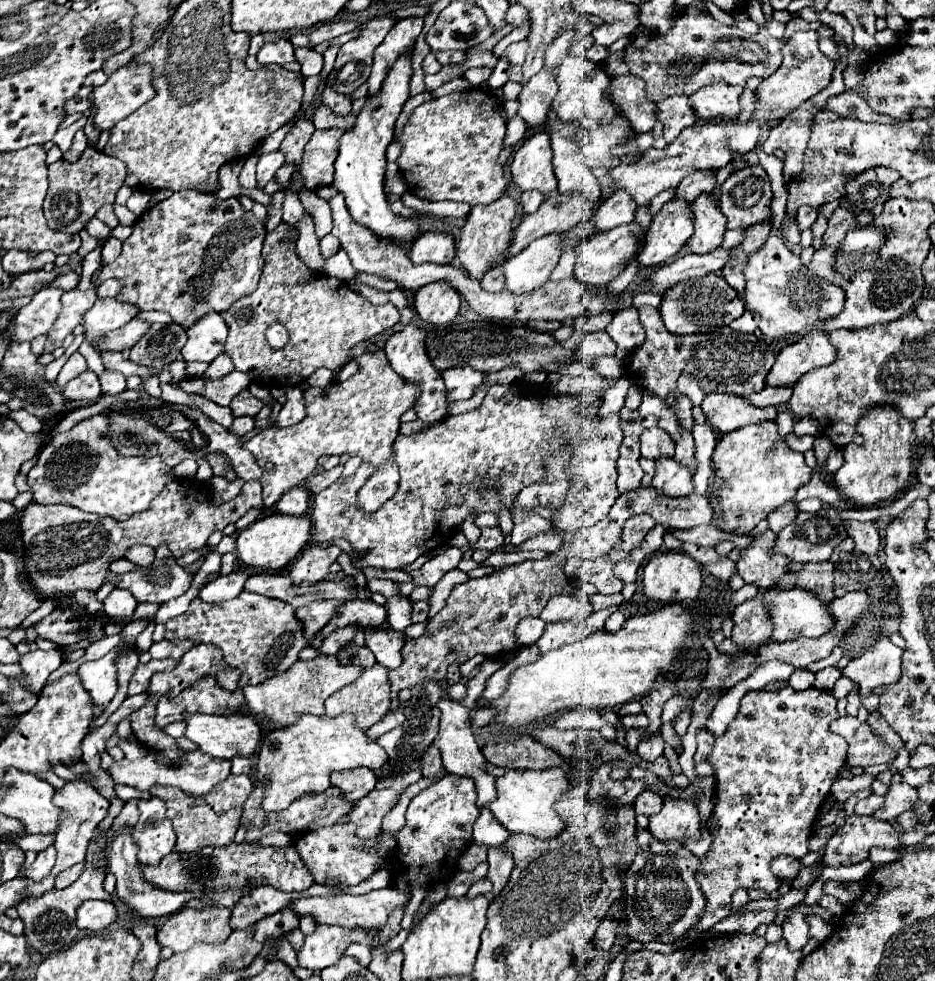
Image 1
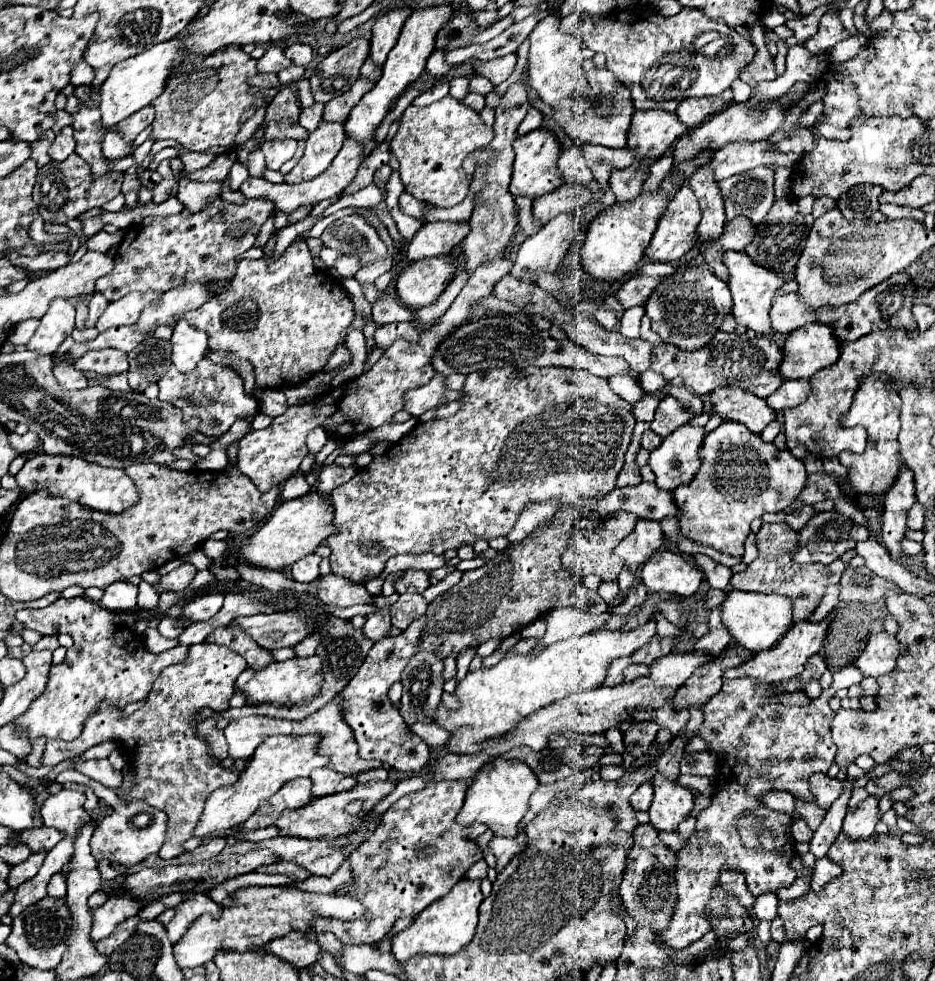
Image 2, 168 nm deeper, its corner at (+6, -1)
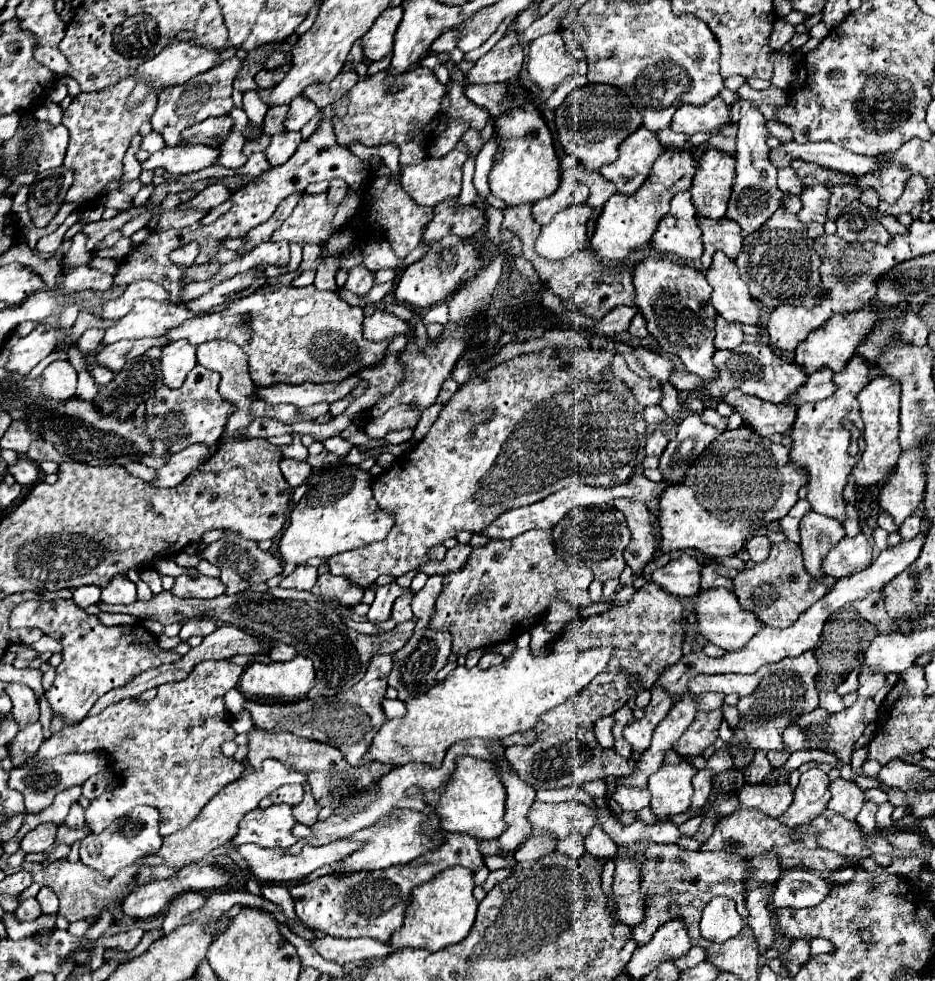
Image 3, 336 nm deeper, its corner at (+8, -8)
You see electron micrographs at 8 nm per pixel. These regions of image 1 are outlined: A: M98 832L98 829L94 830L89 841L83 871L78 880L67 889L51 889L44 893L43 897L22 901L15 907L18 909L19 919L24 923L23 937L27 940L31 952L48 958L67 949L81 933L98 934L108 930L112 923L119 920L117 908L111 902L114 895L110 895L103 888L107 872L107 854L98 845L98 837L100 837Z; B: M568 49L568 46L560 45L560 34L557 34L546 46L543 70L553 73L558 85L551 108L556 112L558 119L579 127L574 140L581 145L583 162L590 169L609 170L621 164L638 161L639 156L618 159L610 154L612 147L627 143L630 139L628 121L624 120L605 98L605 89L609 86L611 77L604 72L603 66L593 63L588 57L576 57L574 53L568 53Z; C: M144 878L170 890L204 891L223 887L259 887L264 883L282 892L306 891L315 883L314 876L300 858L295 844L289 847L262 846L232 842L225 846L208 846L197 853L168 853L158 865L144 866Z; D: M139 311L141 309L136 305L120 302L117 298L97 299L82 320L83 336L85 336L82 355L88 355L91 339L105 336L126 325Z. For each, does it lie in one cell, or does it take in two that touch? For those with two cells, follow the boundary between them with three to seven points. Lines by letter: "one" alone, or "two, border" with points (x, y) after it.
A: two, border (110, 901), (89, 899), (77, 909), (75, 922), (80, 933)
B: one
C: one
D: one

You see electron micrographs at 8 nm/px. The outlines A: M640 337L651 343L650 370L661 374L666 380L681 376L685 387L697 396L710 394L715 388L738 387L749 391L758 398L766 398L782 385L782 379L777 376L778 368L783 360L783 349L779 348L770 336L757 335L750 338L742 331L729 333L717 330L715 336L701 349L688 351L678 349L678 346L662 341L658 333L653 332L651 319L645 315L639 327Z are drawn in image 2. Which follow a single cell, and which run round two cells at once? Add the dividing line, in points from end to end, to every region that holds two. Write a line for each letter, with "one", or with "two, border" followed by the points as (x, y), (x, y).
A: one

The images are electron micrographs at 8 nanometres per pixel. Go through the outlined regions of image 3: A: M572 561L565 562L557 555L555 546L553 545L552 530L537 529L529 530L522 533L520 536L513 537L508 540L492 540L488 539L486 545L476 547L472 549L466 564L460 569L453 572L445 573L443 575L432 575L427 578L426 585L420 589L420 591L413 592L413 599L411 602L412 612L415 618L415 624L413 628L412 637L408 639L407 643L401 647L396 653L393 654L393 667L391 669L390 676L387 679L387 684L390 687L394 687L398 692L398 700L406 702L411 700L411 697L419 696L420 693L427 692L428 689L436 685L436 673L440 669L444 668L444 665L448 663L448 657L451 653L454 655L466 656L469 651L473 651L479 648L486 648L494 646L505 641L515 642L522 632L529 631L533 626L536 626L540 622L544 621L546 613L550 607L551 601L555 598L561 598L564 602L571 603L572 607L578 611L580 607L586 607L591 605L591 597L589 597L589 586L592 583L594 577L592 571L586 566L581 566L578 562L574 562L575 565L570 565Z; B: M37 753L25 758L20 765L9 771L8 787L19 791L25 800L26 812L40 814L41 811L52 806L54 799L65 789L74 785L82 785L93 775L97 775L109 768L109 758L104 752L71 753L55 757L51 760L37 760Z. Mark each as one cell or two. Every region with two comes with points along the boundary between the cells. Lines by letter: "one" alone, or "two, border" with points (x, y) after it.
A: two, border (443, 575), (441, 590), (435, 600), (429, 625), (446, 630), (450, 634), (451, 652)
B: one

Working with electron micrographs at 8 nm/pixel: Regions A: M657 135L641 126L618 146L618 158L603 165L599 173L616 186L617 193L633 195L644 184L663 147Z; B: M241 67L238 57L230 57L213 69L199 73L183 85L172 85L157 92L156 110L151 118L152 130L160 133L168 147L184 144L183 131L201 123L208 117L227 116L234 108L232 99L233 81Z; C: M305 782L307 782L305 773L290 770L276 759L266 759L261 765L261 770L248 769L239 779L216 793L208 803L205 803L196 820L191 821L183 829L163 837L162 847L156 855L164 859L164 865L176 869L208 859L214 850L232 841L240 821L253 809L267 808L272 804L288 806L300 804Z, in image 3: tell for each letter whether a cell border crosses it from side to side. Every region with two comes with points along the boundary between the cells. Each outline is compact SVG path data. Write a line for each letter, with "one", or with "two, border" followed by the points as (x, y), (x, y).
A: one
B: one
C: two, border (302, 784), (283, 784), (268, 794), (258, 804), (259, 807)

